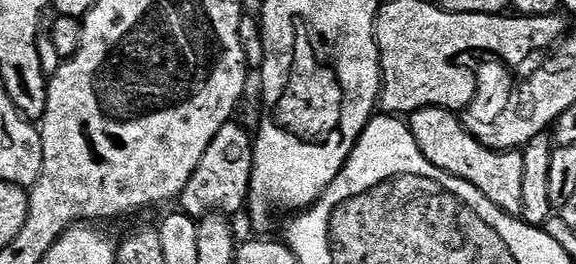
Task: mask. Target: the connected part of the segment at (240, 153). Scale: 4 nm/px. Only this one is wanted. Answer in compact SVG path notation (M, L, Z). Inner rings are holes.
M239 121L227 122L210 140L210 148L198 160L198 168L194 168L194 176L186 184L186 188L178 199L179 209L190 218L197 220L207 214L223 214L233 216L240 209L249 205L248 192L252 189L252 151L254 138L247 134L238 124Z

